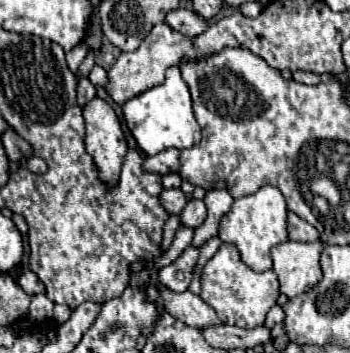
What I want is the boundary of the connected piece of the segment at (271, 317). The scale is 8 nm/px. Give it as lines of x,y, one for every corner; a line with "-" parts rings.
274,305
274,307
268,311
264,325
270,329
270,327
274,327
276,323
282,323
282,321
284,321
284,311
282,311
280,305

